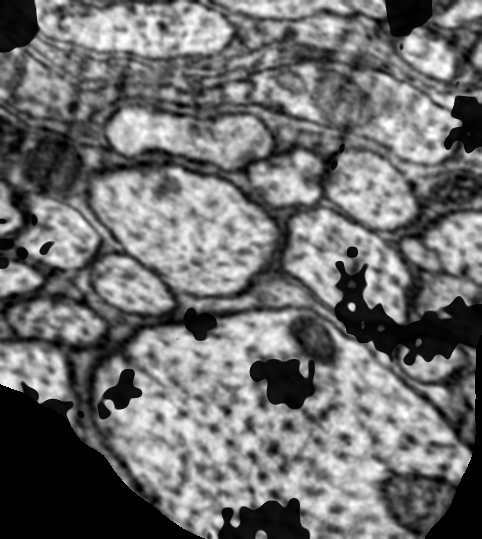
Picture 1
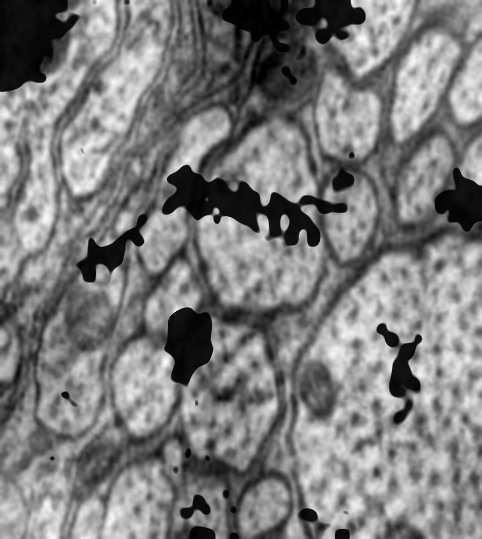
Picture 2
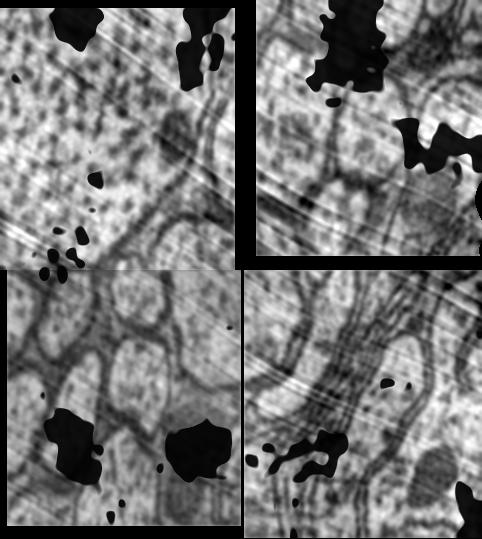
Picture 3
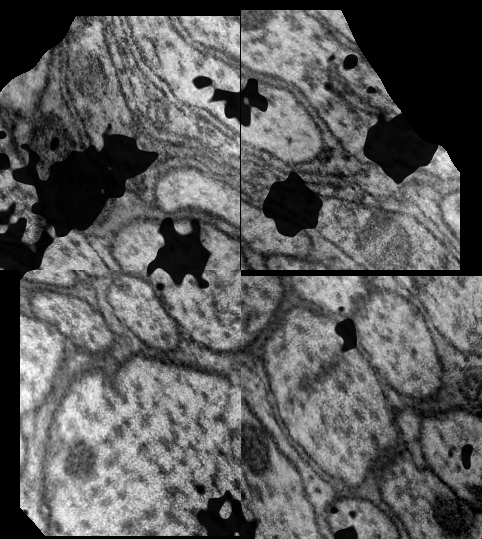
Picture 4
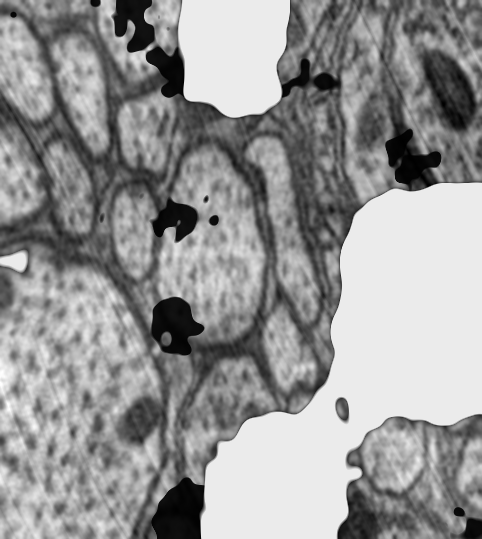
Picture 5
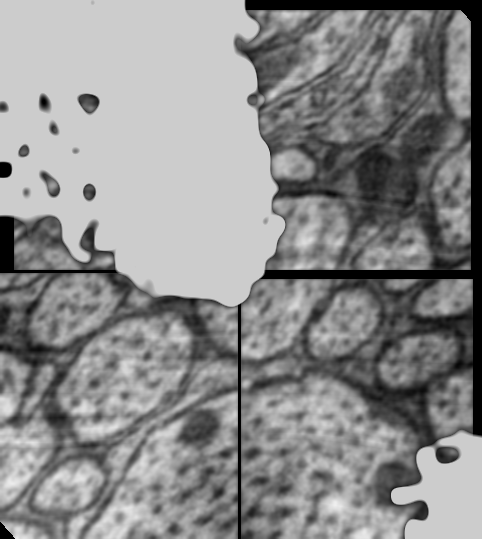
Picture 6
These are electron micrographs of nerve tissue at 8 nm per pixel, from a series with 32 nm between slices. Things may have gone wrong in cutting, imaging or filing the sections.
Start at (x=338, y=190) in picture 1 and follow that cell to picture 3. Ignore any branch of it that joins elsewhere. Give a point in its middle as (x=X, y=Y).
(x=372, y=139)

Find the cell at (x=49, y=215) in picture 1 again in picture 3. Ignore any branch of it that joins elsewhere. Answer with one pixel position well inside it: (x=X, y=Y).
(x=137, y=381)

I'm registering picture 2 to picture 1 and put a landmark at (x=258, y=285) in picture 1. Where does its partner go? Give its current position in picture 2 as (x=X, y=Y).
(x=290, y=315)

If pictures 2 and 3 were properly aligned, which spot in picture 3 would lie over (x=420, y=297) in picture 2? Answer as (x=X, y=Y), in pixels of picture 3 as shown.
(x=62, y=219)

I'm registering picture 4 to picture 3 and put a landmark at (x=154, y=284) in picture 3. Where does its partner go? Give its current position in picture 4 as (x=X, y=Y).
(x=154, y=305)

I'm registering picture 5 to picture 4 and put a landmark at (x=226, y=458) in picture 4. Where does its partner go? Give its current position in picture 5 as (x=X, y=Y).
(x=85, y=402)

